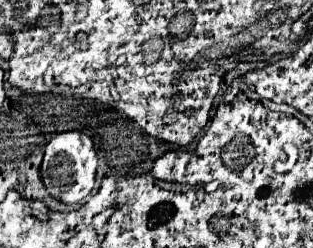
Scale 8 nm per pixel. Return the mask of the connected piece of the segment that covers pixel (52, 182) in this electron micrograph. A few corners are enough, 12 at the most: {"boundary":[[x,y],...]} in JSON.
{"boundary":[[82,131],[52,135],[40,167],[46,191],[80,205],[98,157]]}

